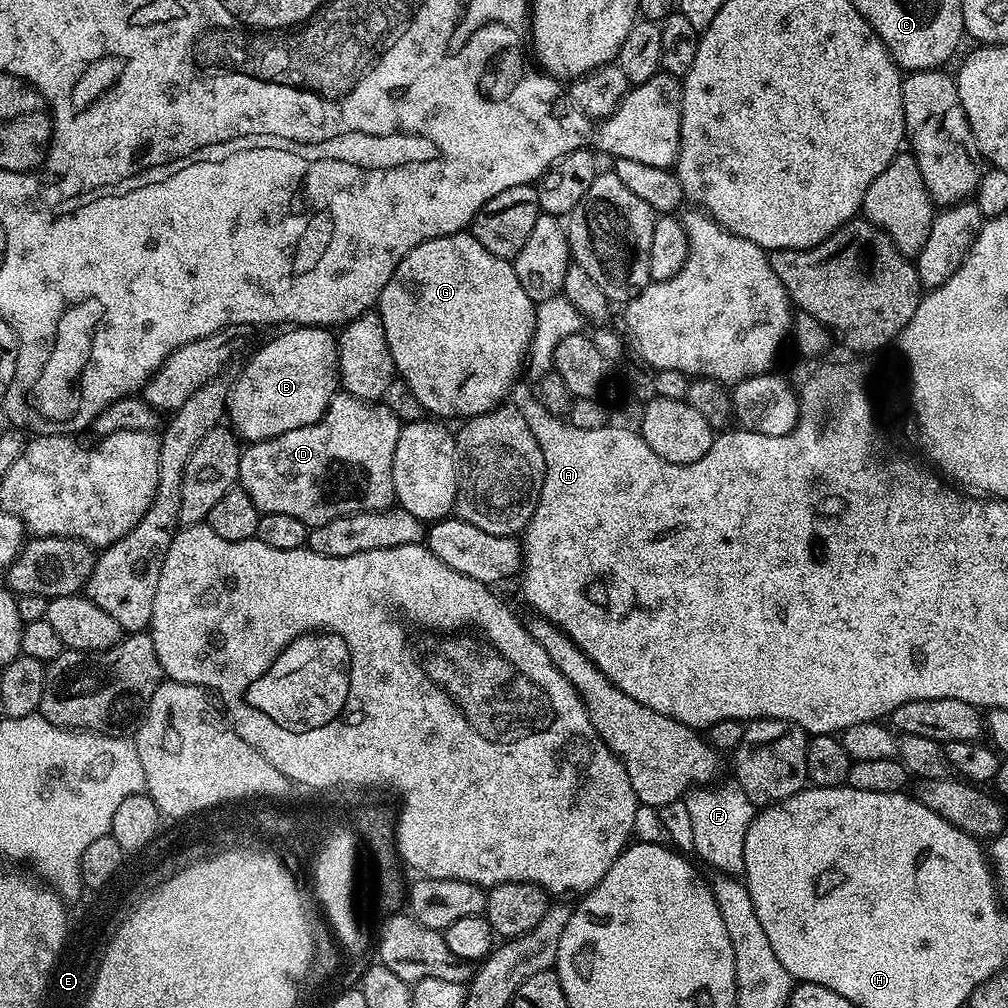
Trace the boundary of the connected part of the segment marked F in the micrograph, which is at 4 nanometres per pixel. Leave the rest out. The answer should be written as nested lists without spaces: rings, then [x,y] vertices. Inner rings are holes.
[[[727,779],[721,784],[709,783],[707,786],[693,787],[683,800],[694,832],[691,851],[700,855],[710,867],[718,868],[719,873],[739,877],[744,870],[746,830],[756,817],[758,808],[750,802],[750,798],[746,798],[742,786],[735,779]],[[708,786],[709,788],[704,788]]]

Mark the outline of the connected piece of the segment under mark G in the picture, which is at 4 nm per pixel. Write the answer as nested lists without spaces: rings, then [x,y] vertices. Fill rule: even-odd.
[[[468,230],[455,232],[449,236],[439,236],[414,246],[410,254],[406,254],[406,258],[398,262],[390,282],[386,282],[378,301],[382,326],[386,330],[386,342],[390,346],[392,361],[396,363],[399,379],[405,380],[410,390],[414,390],[418,402],[422,402],[425,413],[436,418],[444,418],[440,416],[460,416],[459,418],[481,416],[482,413],[497,407],[507,397],[504,395],[508,391],[510,393],[513,391],[514,385],[521,379],[522,369],[528,359],[528,348],[532,344],[532,335],[536,329],[536,309],[537,305],[530,298],[530,294],[522,290],[522,282],[518,282],[518,274],[512,268],[511,263],[500,256],[490,254],[490,250],[486,250],[486,246],[482,246],[482,242],[478,242],[478,238],[474,238]]]

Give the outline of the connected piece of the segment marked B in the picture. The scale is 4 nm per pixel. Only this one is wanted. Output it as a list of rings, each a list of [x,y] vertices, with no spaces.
[[[296,326],[281,332],[284,333],[274,337],[269,344],[262,345],[260,349],[257,347],[251,353],[253,356],[249,358],[248,365],[241,370],[240,377],[231,381],[226,416],[229,421],[232,419],[231,427],[241,441],[269,440],[278,434],[286,434],[286,430],[298,430],[298,426],[318,422],[338,391],[340,349],[337,337],[329,329],[307,326]]]

